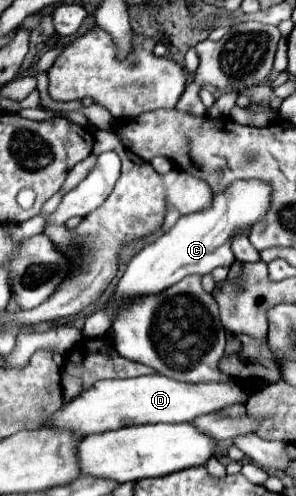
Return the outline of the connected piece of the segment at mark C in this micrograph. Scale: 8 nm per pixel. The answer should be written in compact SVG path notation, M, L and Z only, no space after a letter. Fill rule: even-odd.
M261 179L233 181L225 191L211 197L209 207L181 217L167 233L155 243L145 245L129 263L123 279L115 289L117 299L129 299L137 295L159 293L187 275L207 275L217 267L229 267L233 263L231 243L243 231L249 231L253 223L259 223L267 211L273 189Z

